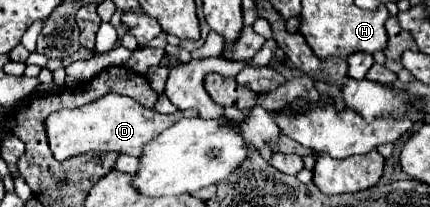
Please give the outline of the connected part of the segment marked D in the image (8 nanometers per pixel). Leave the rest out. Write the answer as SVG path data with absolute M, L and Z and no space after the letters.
M109 92L103 98L97 98L85 106L71 110L57 110L49 114L49 118L45 120L45 128L51 152L59 162L91 150L141 156L141 146L145 146L145 142L151 142L165 128L173 126L177 120L185 116L197 116L197 110L183 110L183 112L177 110L173 114L159 114L157 110L145 108L129 96Z

